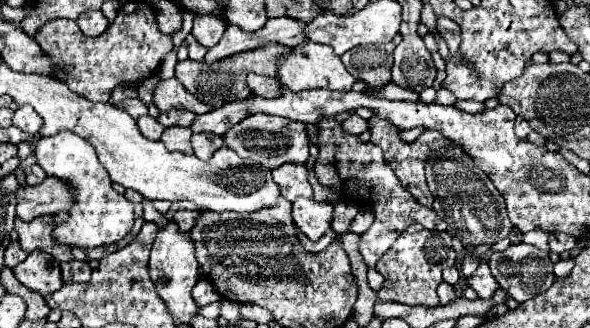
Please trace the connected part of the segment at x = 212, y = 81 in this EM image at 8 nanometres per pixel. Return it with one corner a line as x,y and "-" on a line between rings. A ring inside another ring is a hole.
269,45
267,49
265,49
265,47
259,47
259,51
255,49
255,51
237,53
237,55
233,55
233,57
227,57
225,61
217,61
217,63
213,63
213,65
187,59
187,61
179,61
179,63
177,63
177,67
175,67
175,77
177,77
177,79
183,83
183,87
185,87
191,95
195,95
199,101
203,101
203,103
207,103
207,105
211,105
211,107
221,107
221,105
227,103
227,101
247,99
247,97
251,95
251,89
249,89
249,85
247,85
247,81
245,81
245,79
247,79
247,73
275,75
275,69
277,69
277,61
275,61
275,59
277,59
283,51
287,51
287,47
283,47
283,45

